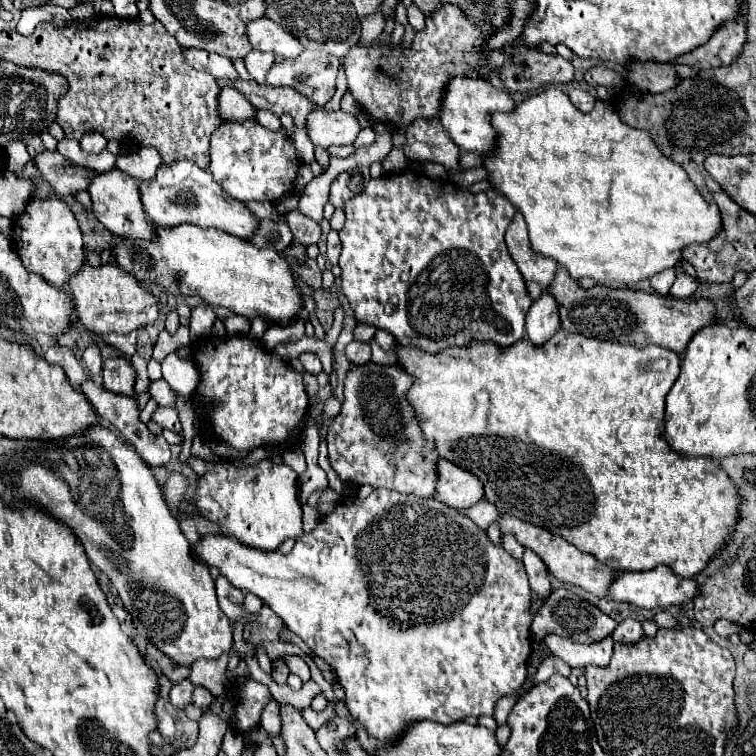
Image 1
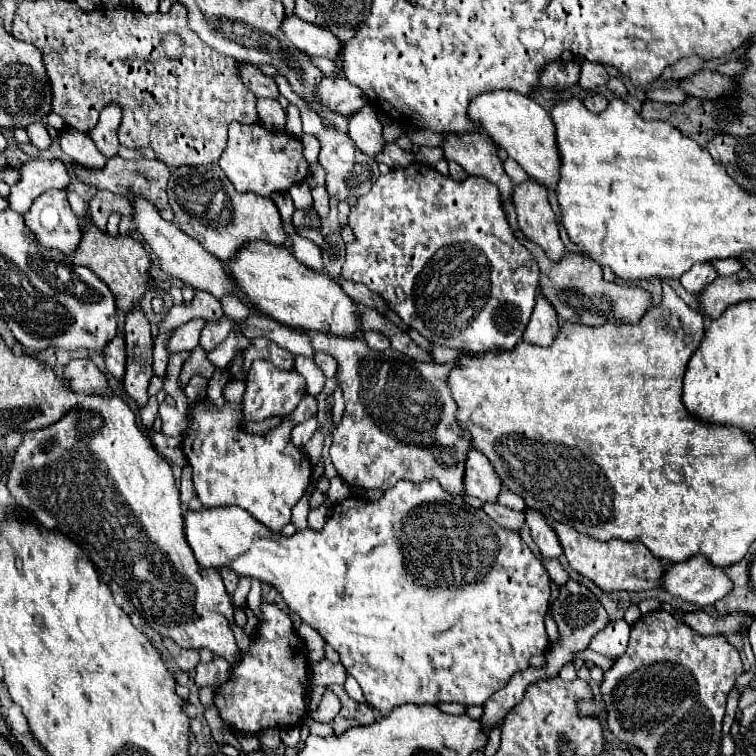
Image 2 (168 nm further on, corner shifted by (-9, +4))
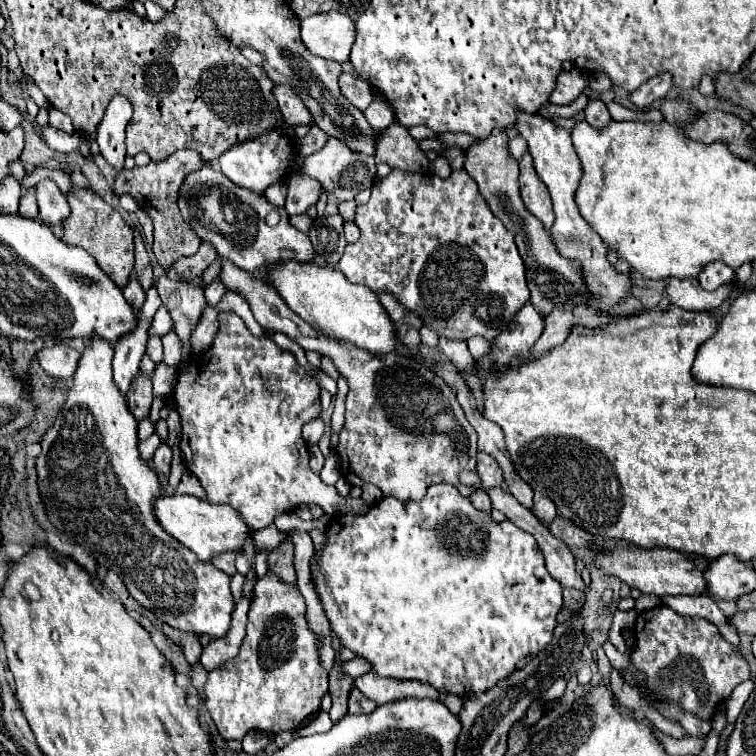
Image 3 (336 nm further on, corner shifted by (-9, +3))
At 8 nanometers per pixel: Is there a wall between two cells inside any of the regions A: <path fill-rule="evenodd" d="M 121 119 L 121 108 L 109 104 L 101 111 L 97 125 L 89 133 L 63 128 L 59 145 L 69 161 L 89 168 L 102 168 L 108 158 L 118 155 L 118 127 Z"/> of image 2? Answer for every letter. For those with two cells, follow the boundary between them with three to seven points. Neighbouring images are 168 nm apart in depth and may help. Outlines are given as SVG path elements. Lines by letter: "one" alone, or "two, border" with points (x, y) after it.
A: two, border (89, 133), (88, 135), (96, 148), (108, 157)

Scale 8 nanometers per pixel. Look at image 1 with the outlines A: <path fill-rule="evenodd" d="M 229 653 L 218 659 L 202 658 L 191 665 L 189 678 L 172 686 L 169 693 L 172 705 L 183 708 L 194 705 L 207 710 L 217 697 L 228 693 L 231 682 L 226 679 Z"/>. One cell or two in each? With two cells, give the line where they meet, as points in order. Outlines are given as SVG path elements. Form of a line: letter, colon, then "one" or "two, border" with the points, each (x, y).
A: two, border (189, 677), (193, 682), (205, 686), (217, 696)

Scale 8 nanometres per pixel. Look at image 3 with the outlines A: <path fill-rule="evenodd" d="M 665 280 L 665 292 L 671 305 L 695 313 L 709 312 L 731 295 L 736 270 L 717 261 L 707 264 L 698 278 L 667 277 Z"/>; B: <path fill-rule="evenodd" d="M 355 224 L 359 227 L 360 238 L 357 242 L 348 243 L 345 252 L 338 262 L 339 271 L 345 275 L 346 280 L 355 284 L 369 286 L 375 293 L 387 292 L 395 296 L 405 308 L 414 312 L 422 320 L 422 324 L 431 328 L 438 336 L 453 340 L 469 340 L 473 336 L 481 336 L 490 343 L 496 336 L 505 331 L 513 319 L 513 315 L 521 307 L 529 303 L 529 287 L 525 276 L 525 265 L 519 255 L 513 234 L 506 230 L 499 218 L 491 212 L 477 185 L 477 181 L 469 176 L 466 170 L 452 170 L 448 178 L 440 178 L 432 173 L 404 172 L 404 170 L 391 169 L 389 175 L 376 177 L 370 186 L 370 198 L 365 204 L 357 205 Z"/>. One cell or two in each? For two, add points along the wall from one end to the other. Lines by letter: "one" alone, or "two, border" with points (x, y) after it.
A: two, border (698, 278), (698, 283), (708, 290), (714, 290), (725, 283), (733, 283)
B: one

